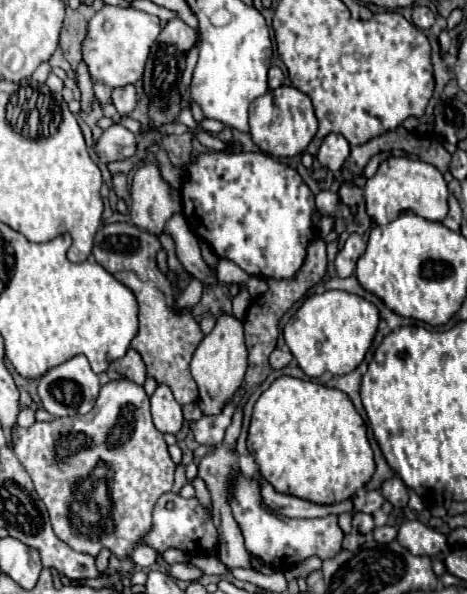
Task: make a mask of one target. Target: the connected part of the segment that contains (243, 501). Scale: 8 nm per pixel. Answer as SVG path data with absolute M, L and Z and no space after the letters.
M239 474L235 478L227 500L231 506L233 518L239 524L241 534L245 538L247 552L253 558L259 558L261 562L265 562L267 566L273 566L275 570L289 570L313 554L325 560L337 554L337 550L341 550L343 532L337 524L337 516L325 516L325 518L313 518L313 520L279 516L277 512L265 506L257 480L247 478L245 474Z

